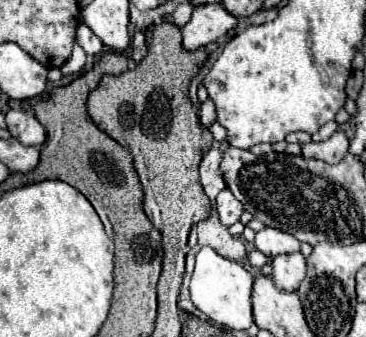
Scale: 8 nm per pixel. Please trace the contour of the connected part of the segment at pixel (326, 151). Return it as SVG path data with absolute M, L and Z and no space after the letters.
M342 130L334 132L328 140L324 142L308 142L302 144L302 156L304 158L316 158L324 160L328 164L338 164L348 152L348 138Z

